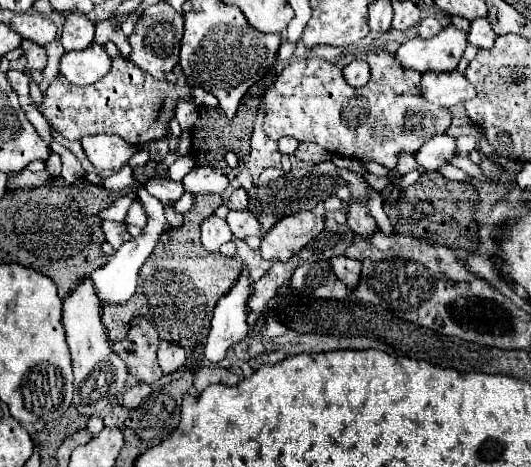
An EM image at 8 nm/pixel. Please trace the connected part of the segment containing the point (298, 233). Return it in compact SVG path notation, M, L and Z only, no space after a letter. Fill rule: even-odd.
M324 207L282 217L264 237L260 253L268 261L288 261L324 229Z

